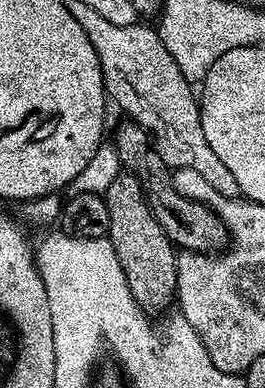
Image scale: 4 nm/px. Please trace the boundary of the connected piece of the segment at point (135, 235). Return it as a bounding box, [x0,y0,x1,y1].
[105,171,177,314]

